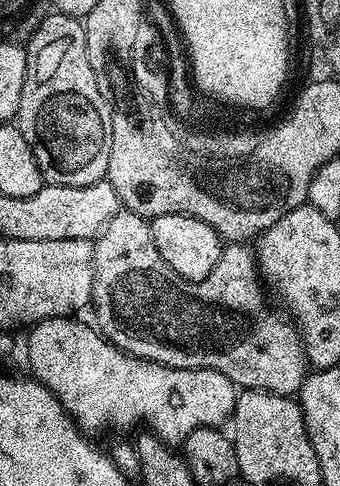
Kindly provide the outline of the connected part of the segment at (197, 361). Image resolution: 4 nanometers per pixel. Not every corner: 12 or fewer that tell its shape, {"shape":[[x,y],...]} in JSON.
{"shape":[[119,211],[94,241],[93,320],[132,357],[290,397],[297,324],[251,246],[205,279]]}

